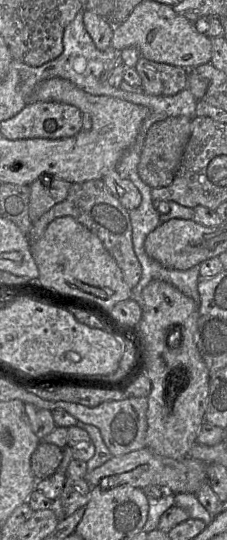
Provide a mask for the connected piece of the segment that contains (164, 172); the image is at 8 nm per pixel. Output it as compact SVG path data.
M171 116L149 128L138 164L138 173L151 188L167 187L173 182L191 135L191 120L192 118L186 116Z

